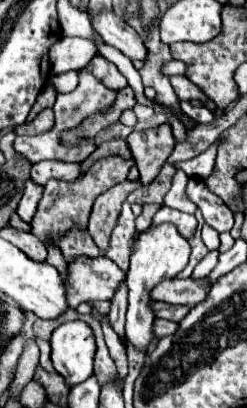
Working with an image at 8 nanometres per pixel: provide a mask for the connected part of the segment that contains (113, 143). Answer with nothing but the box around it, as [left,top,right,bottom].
[94,140,130,158]

